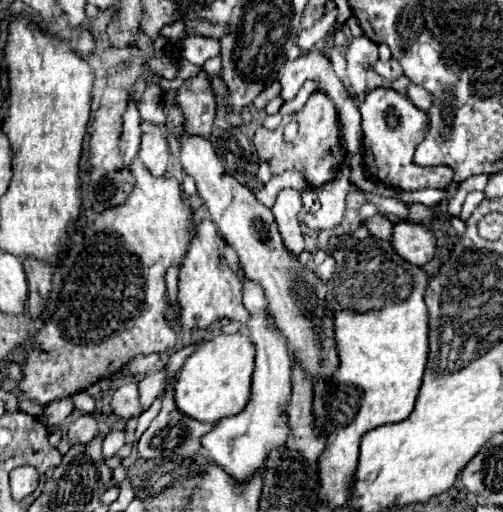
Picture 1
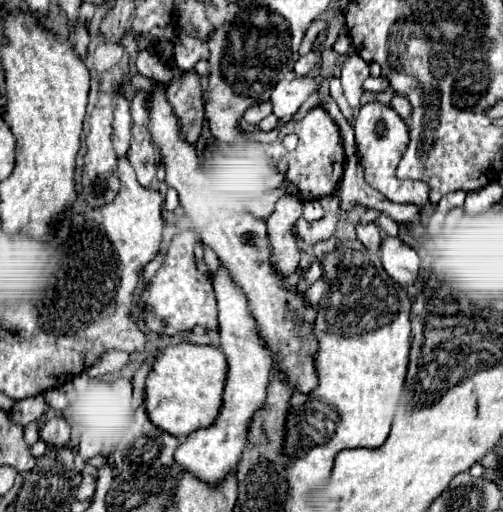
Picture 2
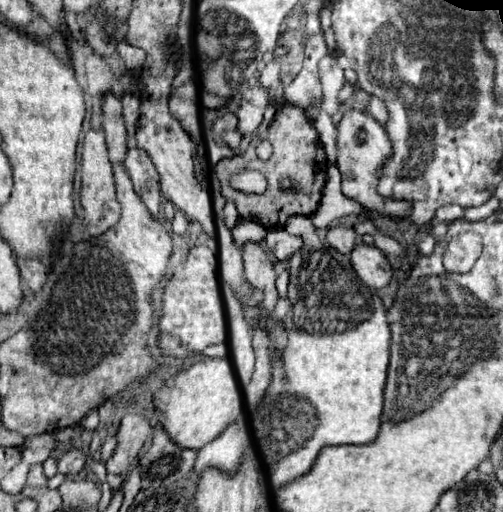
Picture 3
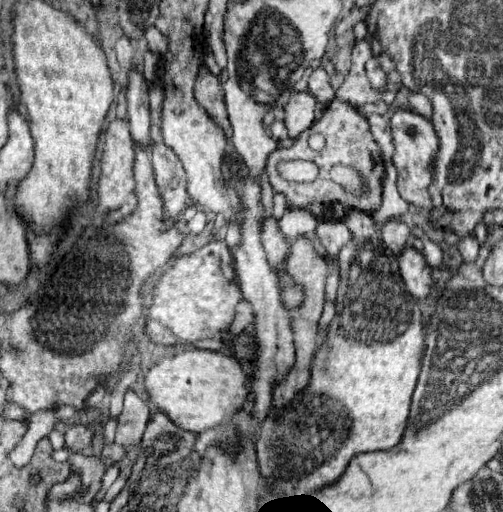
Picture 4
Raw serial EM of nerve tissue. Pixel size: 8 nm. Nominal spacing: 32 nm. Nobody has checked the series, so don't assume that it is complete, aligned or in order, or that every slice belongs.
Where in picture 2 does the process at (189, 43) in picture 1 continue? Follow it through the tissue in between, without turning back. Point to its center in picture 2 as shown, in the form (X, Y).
(188, 51)

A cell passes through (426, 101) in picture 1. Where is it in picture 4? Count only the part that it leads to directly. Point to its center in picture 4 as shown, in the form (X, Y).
(420, 103)

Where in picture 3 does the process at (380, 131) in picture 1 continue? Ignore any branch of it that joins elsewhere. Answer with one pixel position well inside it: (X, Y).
(363, 148)

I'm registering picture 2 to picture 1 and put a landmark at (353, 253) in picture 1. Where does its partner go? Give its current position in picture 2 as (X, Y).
(349, 269)

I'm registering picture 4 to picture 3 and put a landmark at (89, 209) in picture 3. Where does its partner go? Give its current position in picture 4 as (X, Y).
(107, 197)

